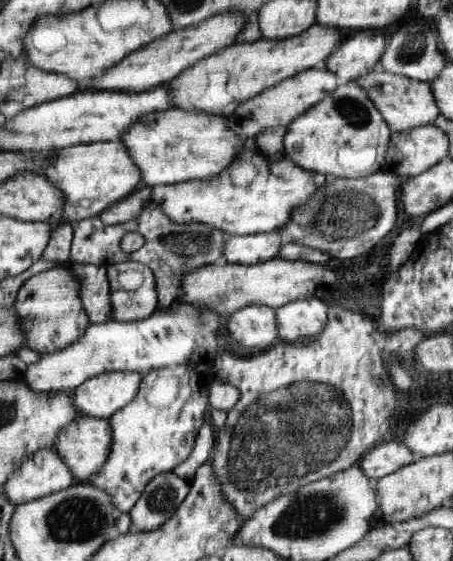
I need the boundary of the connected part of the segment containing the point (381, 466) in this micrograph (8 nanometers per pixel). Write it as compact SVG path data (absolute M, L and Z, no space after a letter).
M388 442L372 447L357 464L366 478L378 480L415 460L413 452L406 445Z

